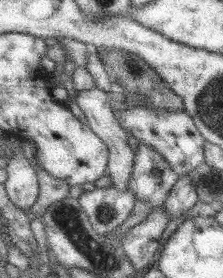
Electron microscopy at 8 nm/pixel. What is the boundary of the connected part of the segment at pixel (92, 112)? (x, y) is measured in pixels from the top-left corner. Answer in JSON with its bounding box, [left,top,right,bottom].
[76,87,136,191]

